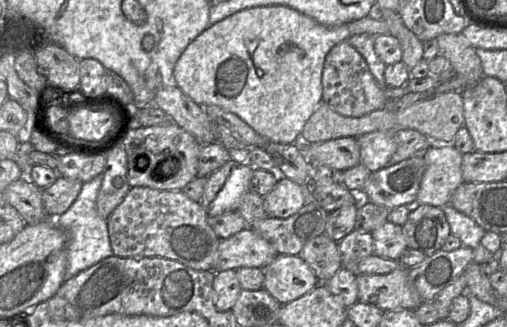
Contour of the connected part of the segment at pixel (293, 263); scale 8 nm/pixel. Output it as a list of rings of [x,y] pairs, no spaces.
[[[277,255],[263,268],[265,289],[281,305],[313,290],[319,280],[300,255]]]

